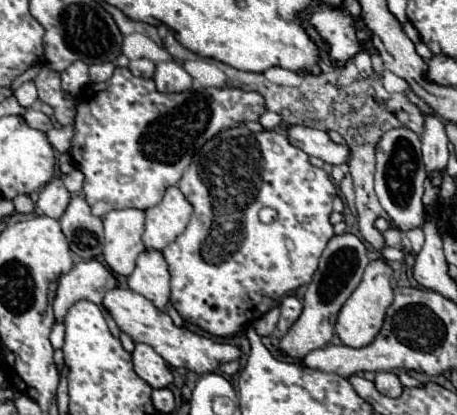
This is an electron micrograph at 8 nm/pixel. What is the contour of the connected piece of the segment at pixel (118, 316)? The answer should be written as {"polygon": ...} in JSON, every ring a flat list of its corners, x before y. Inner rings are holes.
{"polygon":[[115,287,115,289,107,291,103,297,103,303,101,303,101,309,107,311,115,319,117,327,123,333,127,333,135,343,145,343,145,345,153,347,165,359,165,363,171,365,173,369,181,367,181,369,193,371,197,375,207,375,207,373,215,371,219,363,239,359,239,355,241,355,241,351,229,343,219,343,209,337,195,335,189,329,175,327,171,317,165,311,155,309,149,299,145,299,143,295,139,295,131,289]]}

